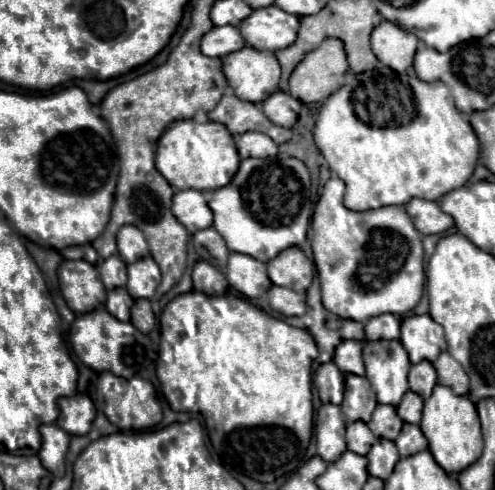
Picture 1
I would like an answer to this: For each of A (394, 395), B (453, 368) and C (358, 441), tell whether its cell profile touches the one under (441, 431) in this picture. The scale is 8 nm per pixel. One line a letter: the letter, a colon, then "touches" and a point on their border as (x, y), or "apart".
A: apart
B: touches (452, 390)
C: apart

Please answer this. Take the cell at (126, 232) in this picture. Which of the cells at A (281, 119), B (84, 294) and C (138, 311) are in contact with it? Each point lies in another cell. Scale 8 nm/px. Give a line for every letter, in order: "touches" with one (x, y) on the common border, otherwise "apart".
A: apart
B: apart
C: apart

